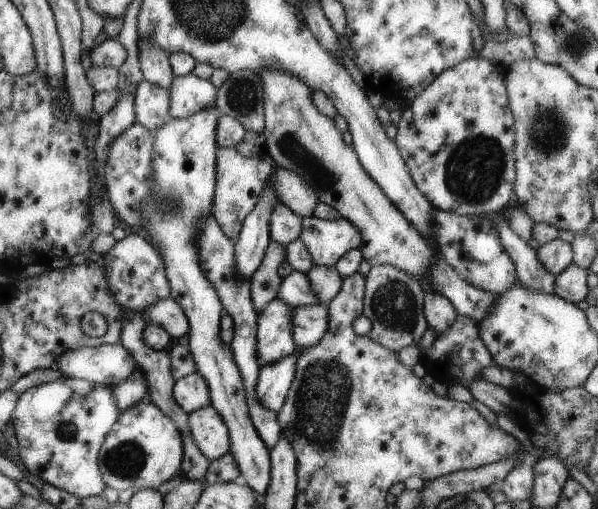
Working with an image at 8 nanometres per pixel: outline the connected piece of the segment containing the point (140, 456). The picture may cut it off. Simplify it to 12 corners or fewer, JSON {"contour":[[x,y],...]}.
{"contour":[[154,404],[121,411],[100,445],[106,487],[176,477],[180,432]]}

